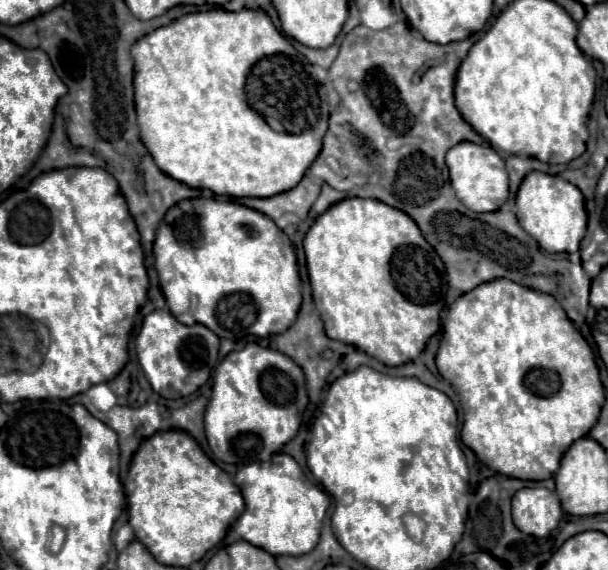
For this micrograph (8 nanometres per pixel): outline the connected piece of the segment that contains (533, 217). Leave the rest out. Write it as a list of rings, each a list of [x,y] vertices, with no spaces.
[[[531,171],[521,181],[517,191],[517,219],[547,253],[579,251],[579,243],[587,231],[587,213],[581,191],[559,175],[547,175],[541,171]]]

